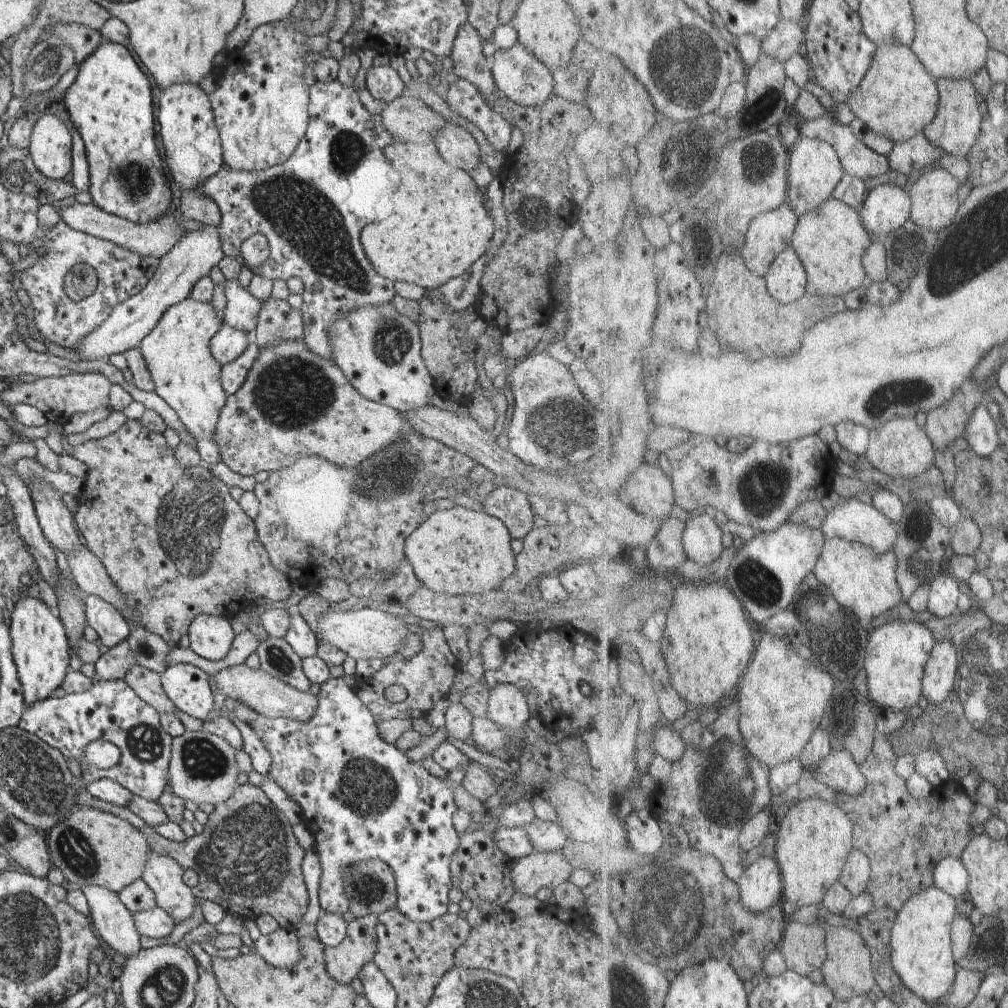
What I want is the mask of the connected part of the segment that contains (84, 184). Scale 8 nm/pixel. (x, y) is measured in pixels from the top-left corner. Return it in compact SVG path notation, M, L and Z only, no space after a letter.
M64 118L65 125L70 131L73 140L73 147L71 150L71 159L73 162L69 181L76 186L77 191L89 192L90 181L89 181L89 164L87 161L85 144L82 140L81 134L77 128L74 128L73 122L67 118Z

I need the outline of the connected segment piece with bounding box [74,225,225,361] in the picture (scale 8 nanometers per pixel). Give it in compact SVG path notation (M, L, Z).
M204 225L203 230L188 232L160 260L158 270L148 284L125 302L117 304L103 323L87 334L74 348L85 360L103 360L111 354L136 349L139 342L155 327L167 308L191 296L194 285L210 270L218 266L225 256L221 247L218 227Z

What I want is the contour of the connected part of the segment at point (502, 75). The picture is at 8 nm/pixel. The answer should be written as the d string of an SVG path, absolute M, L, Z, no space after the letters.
M516 43L509 49L497 49L490 62L495 86L520 106L536 106L554 92L553 74L527 48Z

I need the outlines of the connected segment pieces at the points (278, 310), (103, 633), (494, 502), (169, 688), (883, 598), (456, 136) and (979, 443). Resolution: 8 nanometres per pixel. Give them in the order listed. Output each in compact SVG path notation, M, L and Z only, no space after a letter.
M270 297L261 303L255 329L260 348L283 340L300 340L304 336L303 316L287 300Z
M89 595L85 599L86 624L96 630L98 643L111 649L126 641L131 628L121 612L96 595Z
M505 484L489 494L484 510L489 515L500 518L510 531L511 538L523 539L534 528L534 513L528 503L527 494L512 490L512 487Z
M188 663L168 666L161 673L161 685L182 712L206 720L214 704L215 688L212 678L203 668Z
M832 537L828 540L815 573L823 583L832 588L835 597L845 607L853 609L860 617L875 620L900 606L906 598L898 580L898 564L900 557L896 550L886 554L879 553L862 542Z
M448 123L438 132L434 146L446 162L458 169L472 172L481 162L478 143L463 127Z
M982 405L972 417L966 439L973 450L984 456L993 455L1001 446L1000 426L986 405Z

